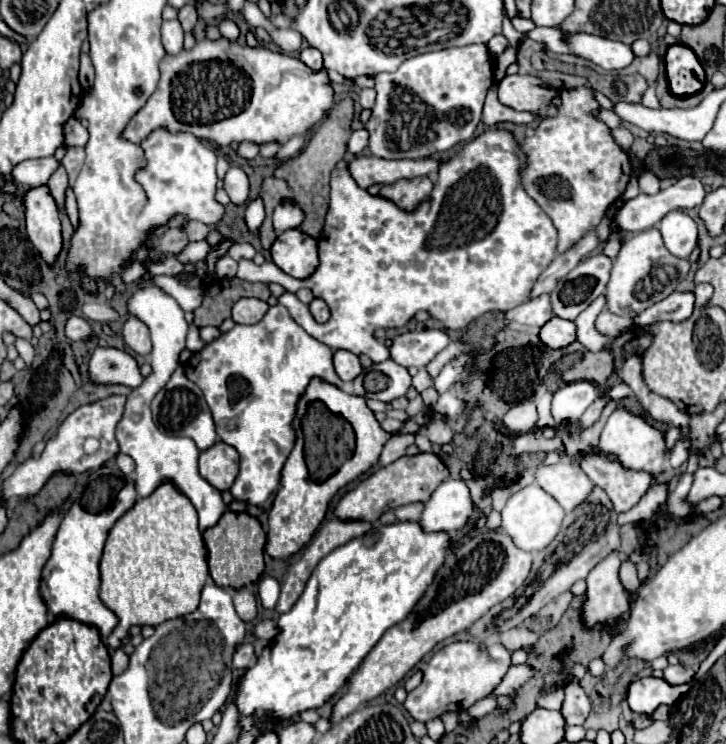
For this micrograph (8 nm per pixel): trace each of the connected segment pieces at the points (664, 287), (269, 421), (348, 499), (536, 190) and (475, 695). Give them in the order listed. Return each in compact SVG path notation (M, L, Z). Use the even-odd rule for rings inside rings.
M648 228L632 234L624 240L618 256L614 258L610 282L606 288L608 310L618 316L628 316L630 312L642 312L652 304L670 296L676 286L690 274L690 262L670 254L662 242L658 228Z
M280 304L272 306L258 324L252 326L236 324L228 334L222 334L214 342L206 344L198 354L194 354L184 364L184 372L186 378L192 380L204 392L208 408L214 416L218 438L224 444L234 446L240 454L240 472L230 488L232 496L240 502L254 506L264 504L268 496L274 494L280 486L282 468L296 442L296 430L292 422L296 418L298 400L306 392L310 380L322 378L328 384L346 388L346 384L334 372L332 350L326 344L314 340L304 328L300 328L296 320Z
M428 452L428 454L416 454L416 456L402 456L400 460L378 468L372 476L368 476L356 488L346 492L334 508L334 518L336 520L378 522L378 518L384 514L384 510L388 512L388 510L394 510L404 504L426 502L432 496L434 488L440 482L444 482L446 478L448 478L448 470L436 454Z
M590 86L562 90L562 104L558 108L558 116L550 120L542 120L532 136L526 136L520 142L520 150L526 156L526 164L520 168L520 180L530 198L550 216L558 230L558 254L564 254L574 242L582 238L584 232L598 226L608 206L620 198L628 180L630 180L630 158L628 154L614 142L610 128L598 118L602 106L594 98L594 90Z
M454 642L438 650L424 668L424 676L418 688L414 688L406 700L404 708L418 722L428 722L444 712L460 712L470 708L476 700L488 696L504 678L510 666L510 652L500 644L490 648L474 642Z

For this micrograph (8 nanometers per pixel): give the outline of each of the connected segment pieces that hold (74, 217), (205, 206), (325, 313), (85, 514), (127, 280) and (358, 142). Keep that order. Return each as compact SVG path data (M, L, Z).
M68 188L66 192L66 214L74 226L74 230L78 228L78 206L76 206L76 198L74 198L74 192Z
M156 128L138 146L144 150L146 164L136 172L134 178L144 188L148 198L140 212L138 226L146 236L152 236L174 216L196 218L204 224L216 224L224 216L226 208L216 200L216 154L204 146L198 136L192 132L174 134L168 128Z
M314 298L314 300L310 302L310 312L312 312L314 320L320 322L320 324L328 322L328 318L330 318L330 310L328 310L326 302L324 302L324 300L318 300L318 298Z
M114 460L106 462L102 468L80 476L80 496L74 500L70 510L60 522L52 556L48 558L42 580L40 594L48 606L48 612L56 618L72 618L82 624L94 626L100 632L100 638L106 640L112 630L118 626L116 614L100 600L100 556L106 542L106 536L114 522L134 506L136 490L134 480L118 472Z
M130 262L130 264L126 264L126 266L122 268L120 280L122 280L126 286L130 286L130 284L134 284L134 282L142 276L142 272L146 272L146 268L144 268L140 262Z
M356 130L352 132L350 140L348 140L348 152L352 156L358 156L362 154L362 150L368 146L368 132L366 130Z

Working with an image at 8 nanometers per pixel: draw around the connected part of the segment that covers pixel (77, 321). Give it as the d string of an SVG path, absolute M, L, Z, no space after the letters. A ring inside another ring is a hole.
M72 316L68 322L66 322L66 336L70 340L90 340L96 336L96 332L92 330L92 326L88 324L86 318L80 318L80 316Z

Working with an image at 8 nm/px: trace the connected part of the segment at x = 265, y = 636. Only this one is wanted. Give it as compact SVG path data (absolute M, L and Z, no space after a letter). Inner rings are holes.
M262 620L252 628L252 634L254 634L254 638L260 638L260 640L272 640L278 634L278 630L276 630L274 622Z

